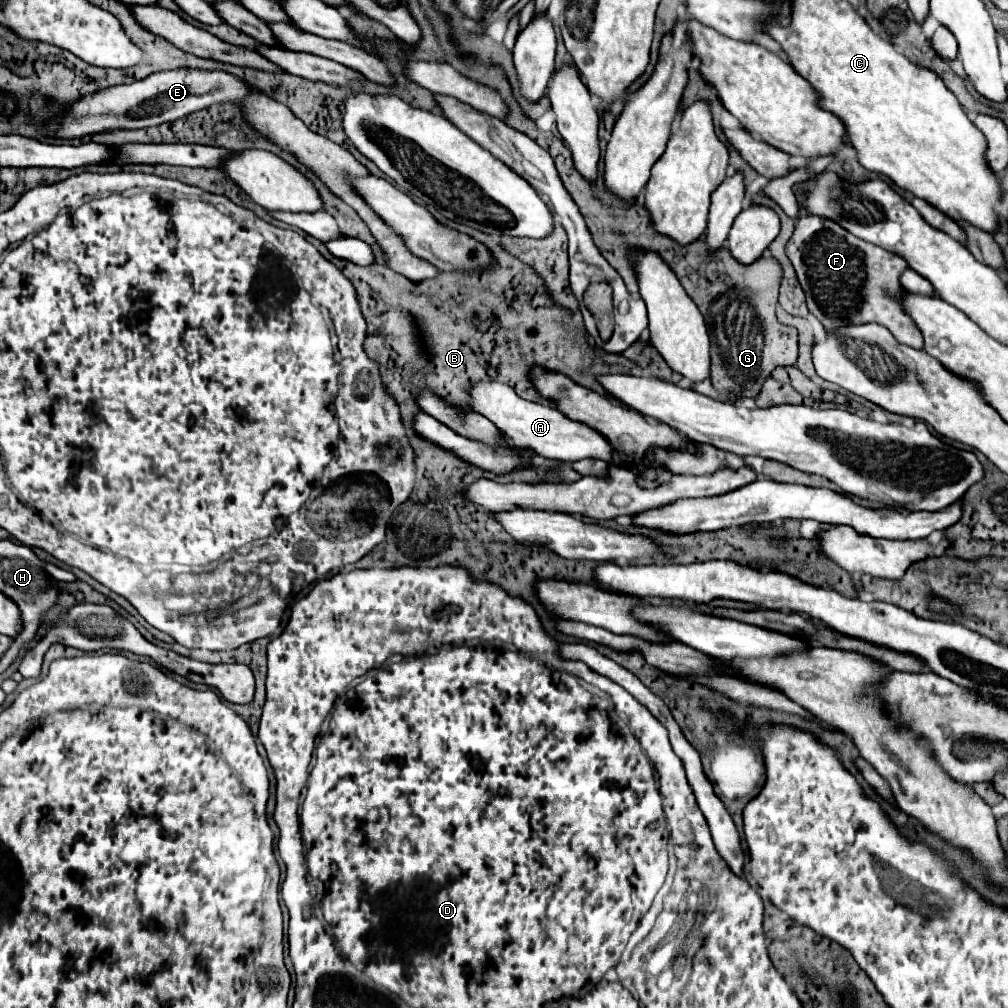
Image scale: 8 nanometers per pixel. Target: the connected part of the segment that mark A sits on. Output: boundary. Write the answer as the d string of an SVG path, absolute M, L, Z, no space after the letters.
M477 382L469 390L469 406L473 412L489 418L497 430L501 432L503 440L517 448L517 450L533 450L537 456L553 458L561 462L577 462L583 458L601 458L613 464L613 448L611 444L593 428L573 422L561 412L557 412L551 406L535 404L529 400L523 400L515 394L515 390L501 382Z

